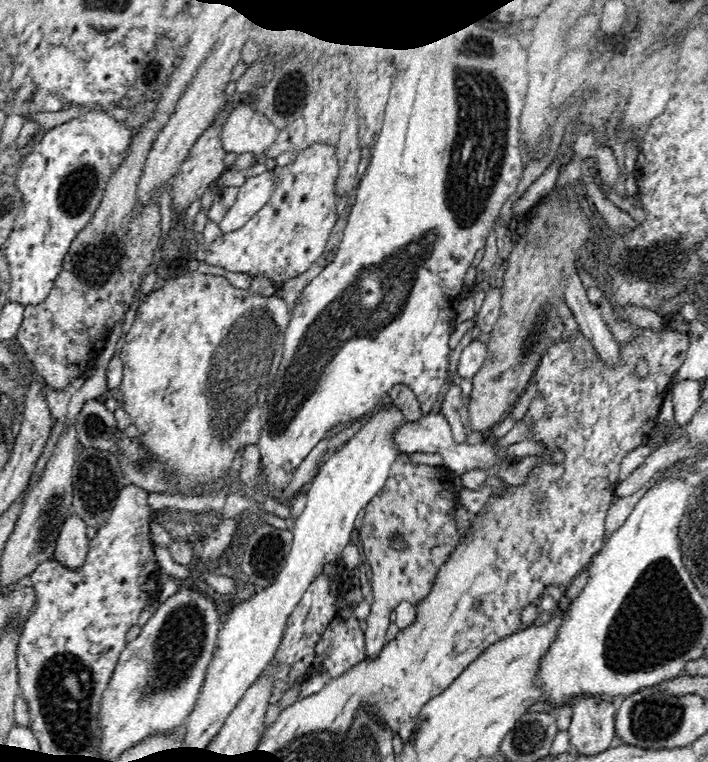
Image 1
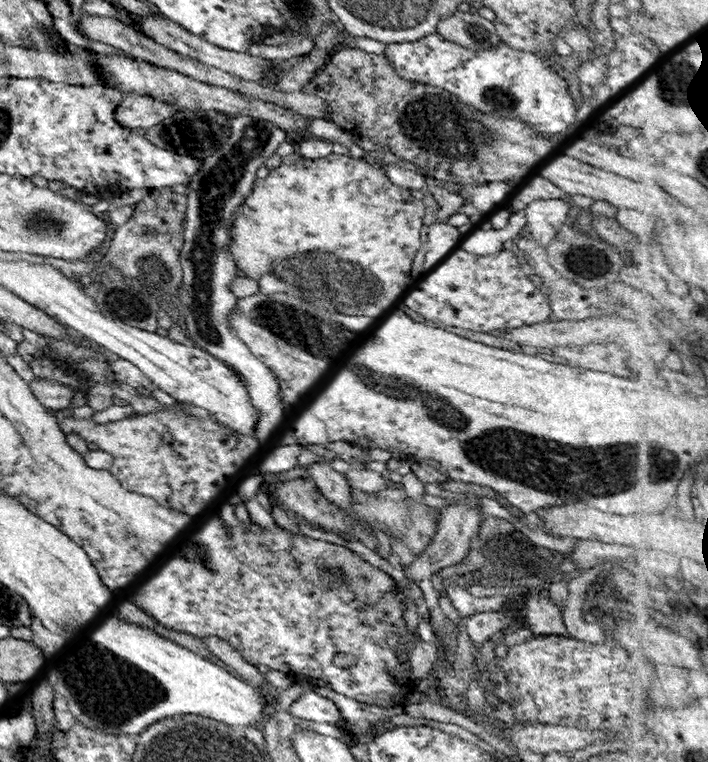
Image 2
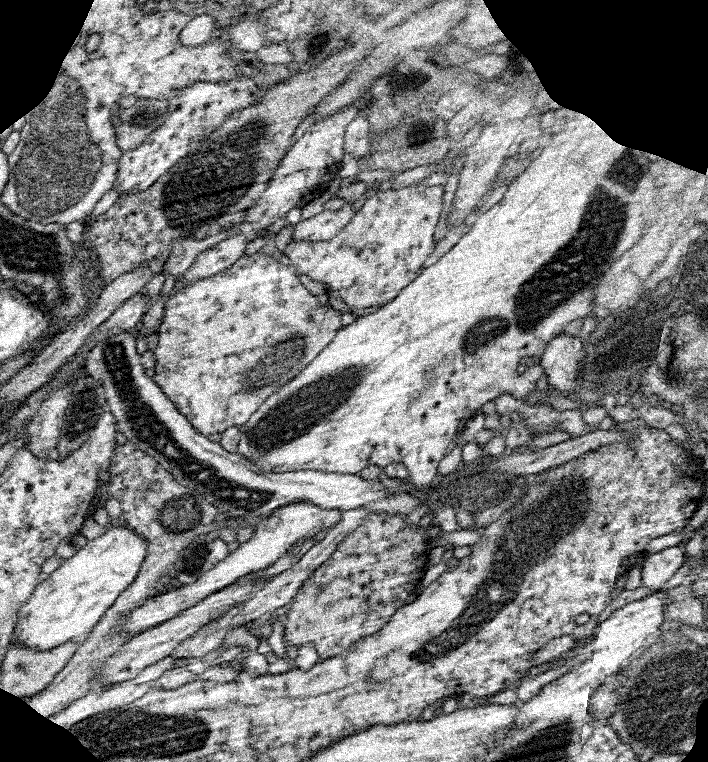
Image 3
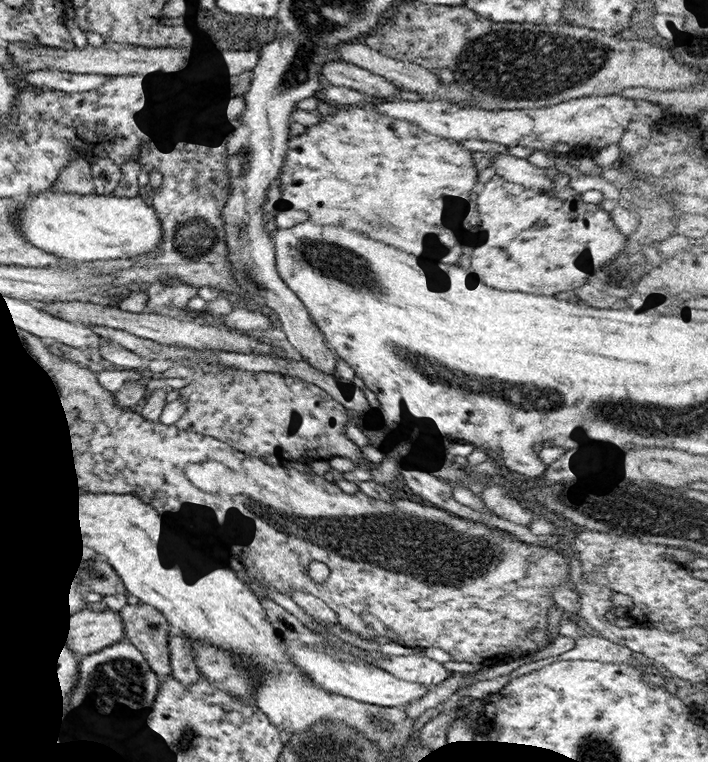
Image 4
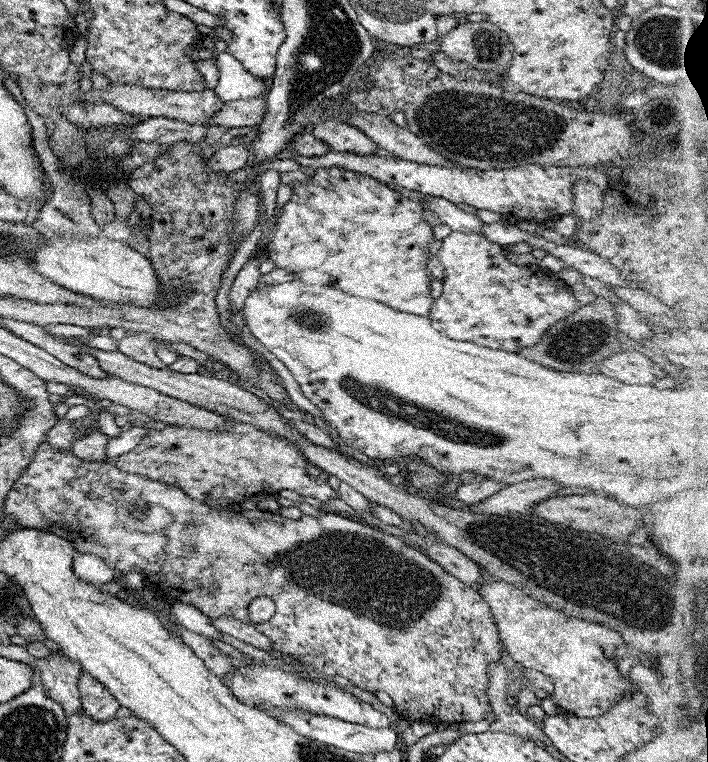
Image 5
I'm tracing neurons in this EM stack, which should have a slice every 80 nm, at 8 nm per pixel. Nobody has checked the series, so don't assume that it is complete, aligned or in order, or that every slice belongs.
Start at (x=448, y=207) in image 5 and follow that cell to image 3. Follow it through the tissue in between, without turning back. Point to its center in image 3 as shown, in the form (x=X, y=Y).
(x=326, y=226)

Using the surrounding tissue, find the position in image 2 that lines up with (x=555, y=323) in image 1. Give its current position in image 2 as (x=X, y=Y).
(x=378, y=558)

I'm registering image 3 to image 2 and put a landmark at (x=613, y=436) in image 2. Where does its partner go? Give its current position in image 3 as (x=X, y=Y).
(x=577, y=200)

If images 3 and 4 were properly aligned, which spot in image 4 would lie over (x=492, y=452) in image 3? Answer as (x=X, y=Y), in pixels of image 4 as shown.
(x=447, y=478)

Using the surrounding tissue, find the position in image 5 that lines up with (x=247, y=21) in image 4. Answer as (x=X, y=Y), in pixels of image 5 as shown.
(x=250, y=70)

